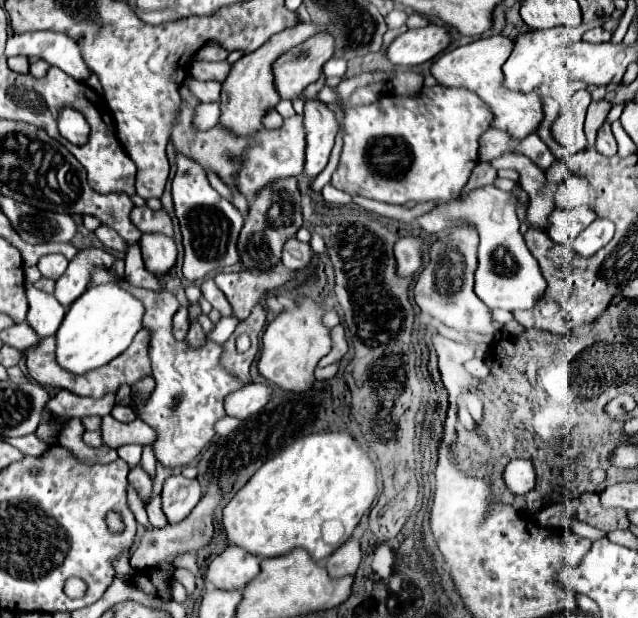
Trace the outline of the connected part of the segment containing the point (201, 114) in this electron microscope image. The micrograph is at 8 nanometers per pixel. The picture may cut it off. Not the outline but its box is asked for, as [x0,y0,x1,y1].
[193,102,219,130]

